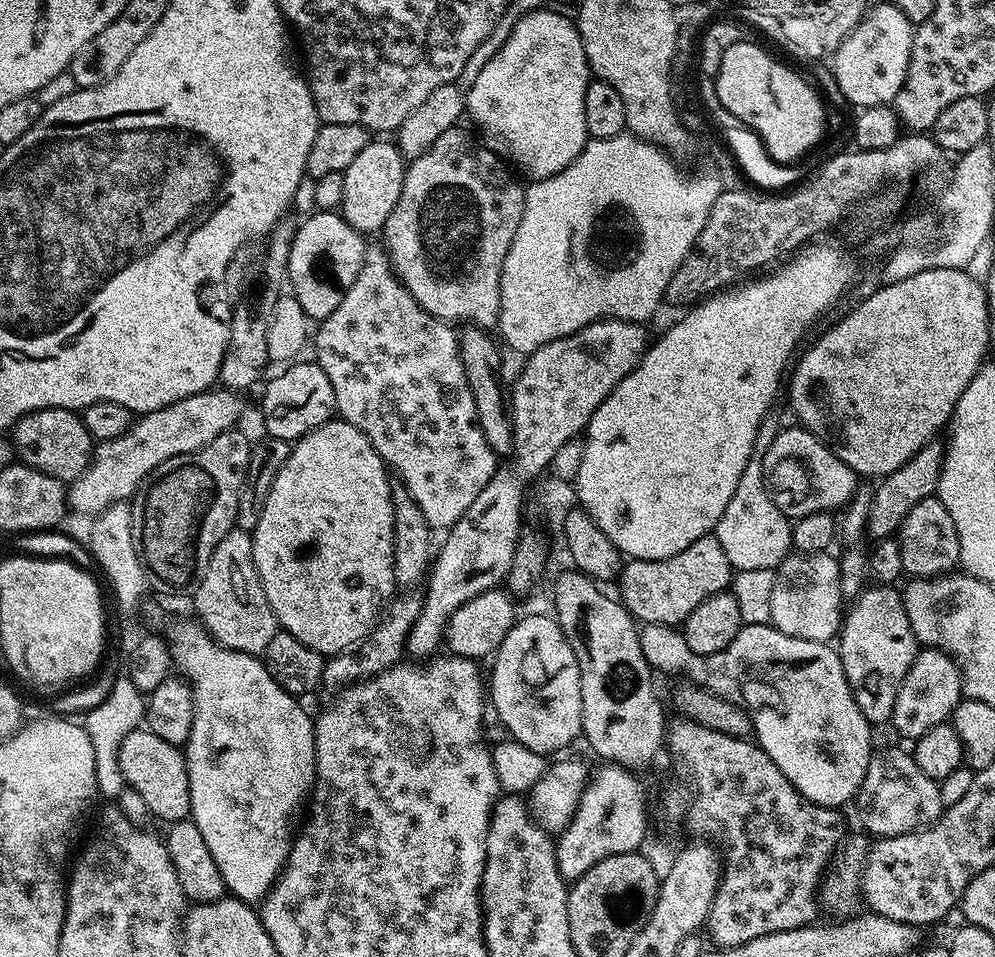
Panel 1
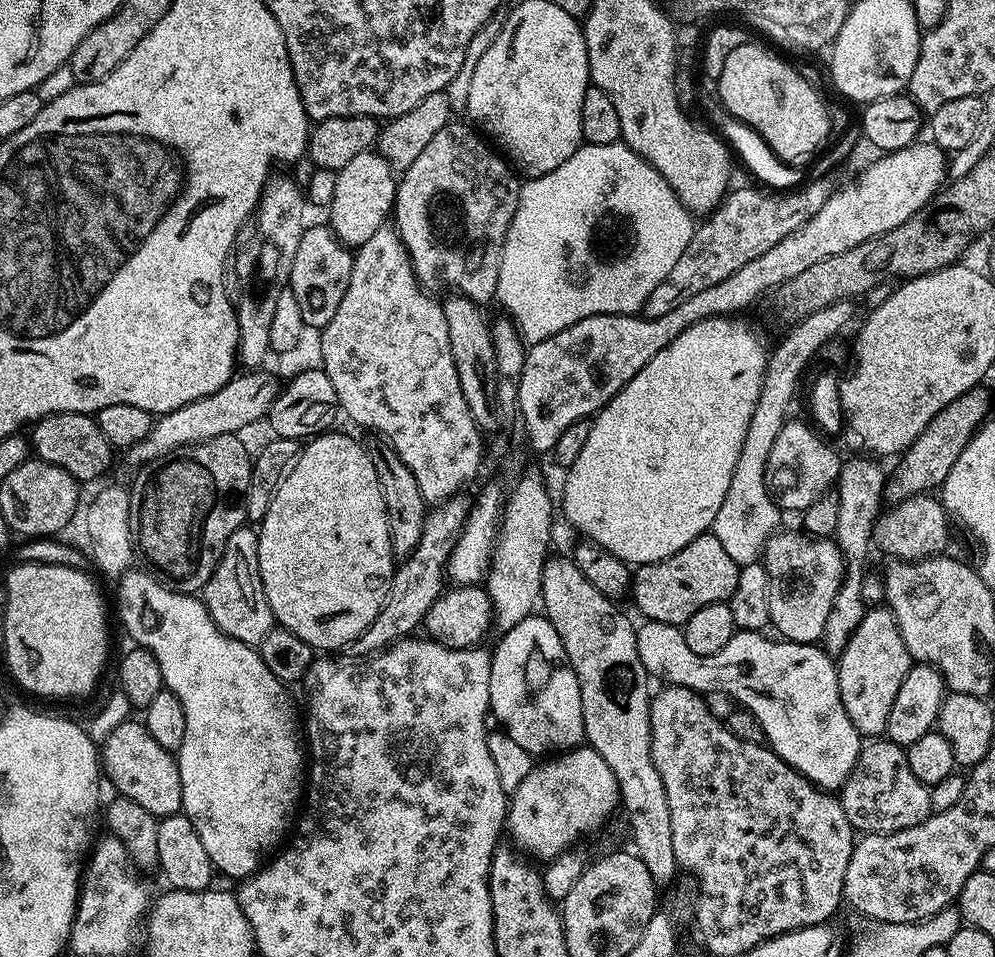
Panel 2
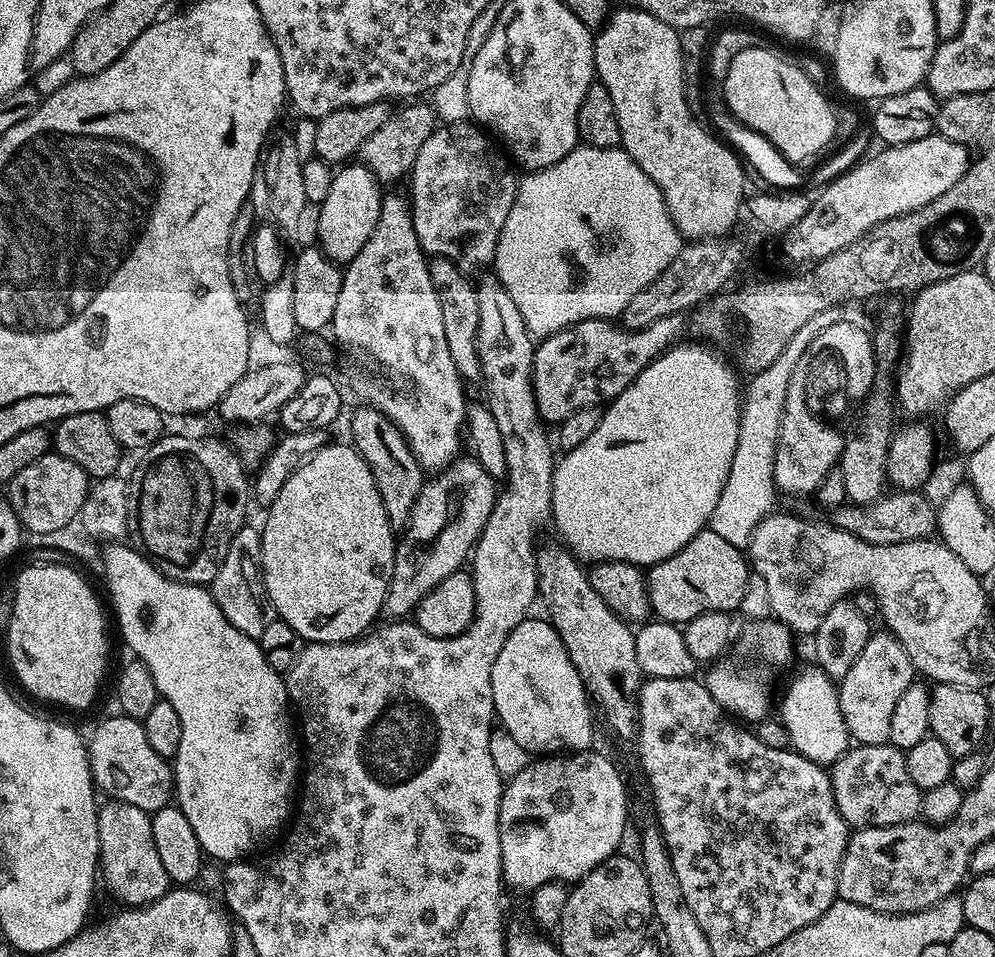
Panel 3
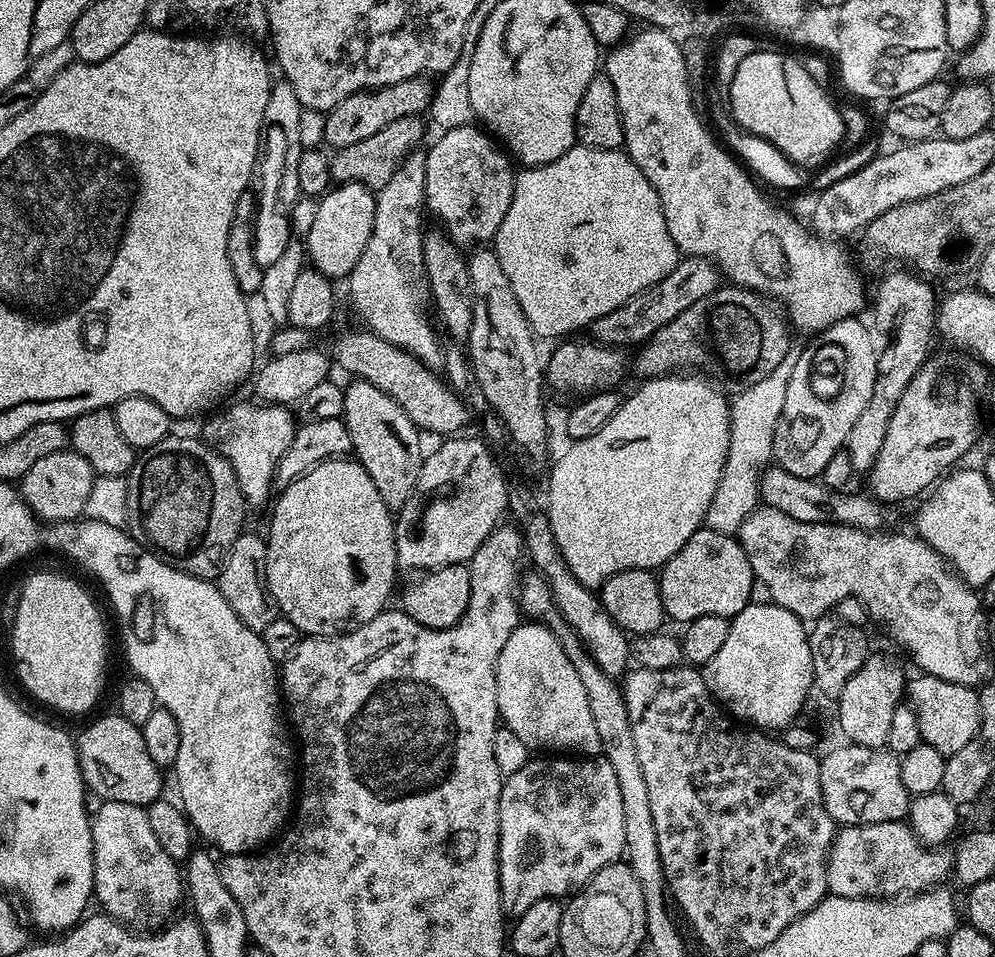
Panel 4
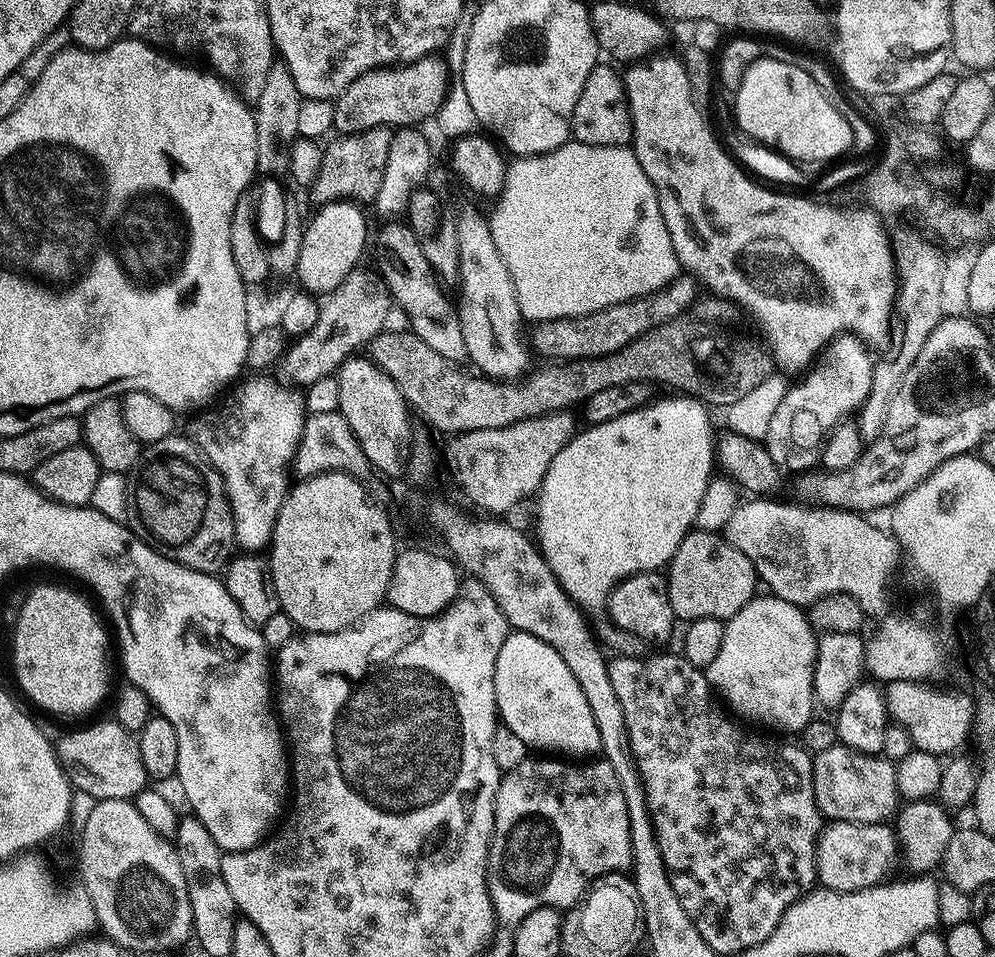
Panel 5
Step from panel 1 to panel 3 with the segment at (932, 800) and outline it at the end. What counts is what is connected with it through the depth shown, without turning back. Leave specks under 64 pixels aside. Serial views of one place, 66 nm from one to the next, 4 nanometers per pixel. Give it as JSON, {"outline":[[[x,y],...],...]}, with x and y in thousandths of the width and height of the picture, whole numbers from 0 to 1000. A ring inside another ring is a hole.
{"outline":[[[894,776],[853,781],[835,799],[834,810],[840,844],[857,866],[914,861],[926,852],[929,842],[927,825],[919,821],[915,808],[911,806],[909,786]]]}

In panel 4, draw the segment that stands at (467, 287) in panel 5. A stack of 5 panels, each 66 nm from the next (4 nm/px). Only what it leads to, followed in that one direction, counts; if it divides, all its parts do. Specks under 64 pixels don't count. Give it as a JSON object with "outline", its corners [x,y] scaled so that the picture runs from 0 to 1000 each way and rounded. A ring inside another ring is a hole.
{"outline":[[[482,257],[475,268],[469,269],[474,300],[474,340],[468,356],[468,371],[476,391],[488,412],[491,427],[507,438],[515,460],[527,468],[531,476],[543,476],[551,464],[551,439],[547,436],[547,410],[549,389],[545,383],[545,372],[539,369],[540,352],[517,311],[513,290],[505,282],[505,274],[497,262]]]}

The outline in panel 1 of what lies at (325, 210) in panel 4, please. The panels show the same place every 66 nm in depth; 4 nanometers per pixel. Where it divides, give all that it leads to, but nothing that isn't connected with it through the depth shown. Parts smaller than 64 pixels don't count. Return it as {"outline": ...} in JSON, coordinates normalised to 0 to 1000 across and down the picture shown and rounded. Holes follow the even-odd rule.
{"outline":[[[390,144],[375,145],[345,179],[344,211],[340,218],[342,225],[356,240],[367,245],[381,243],[404,203],[407,179],[408,168],[397,149]]]}

